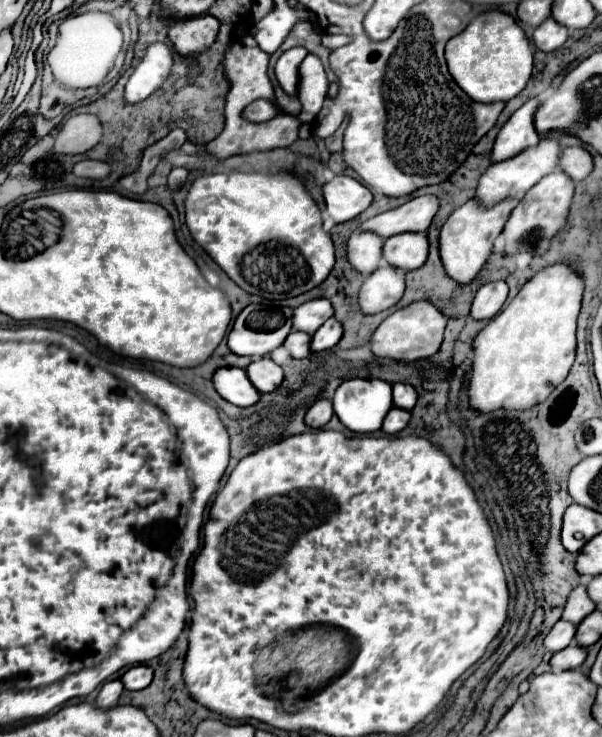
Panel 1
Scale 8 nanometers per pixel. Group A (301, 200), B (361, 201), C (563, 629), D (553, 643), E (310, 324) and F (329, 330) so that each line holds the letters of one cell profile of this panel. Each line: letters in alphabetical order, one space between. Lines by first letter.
A
B
C D
E
F

